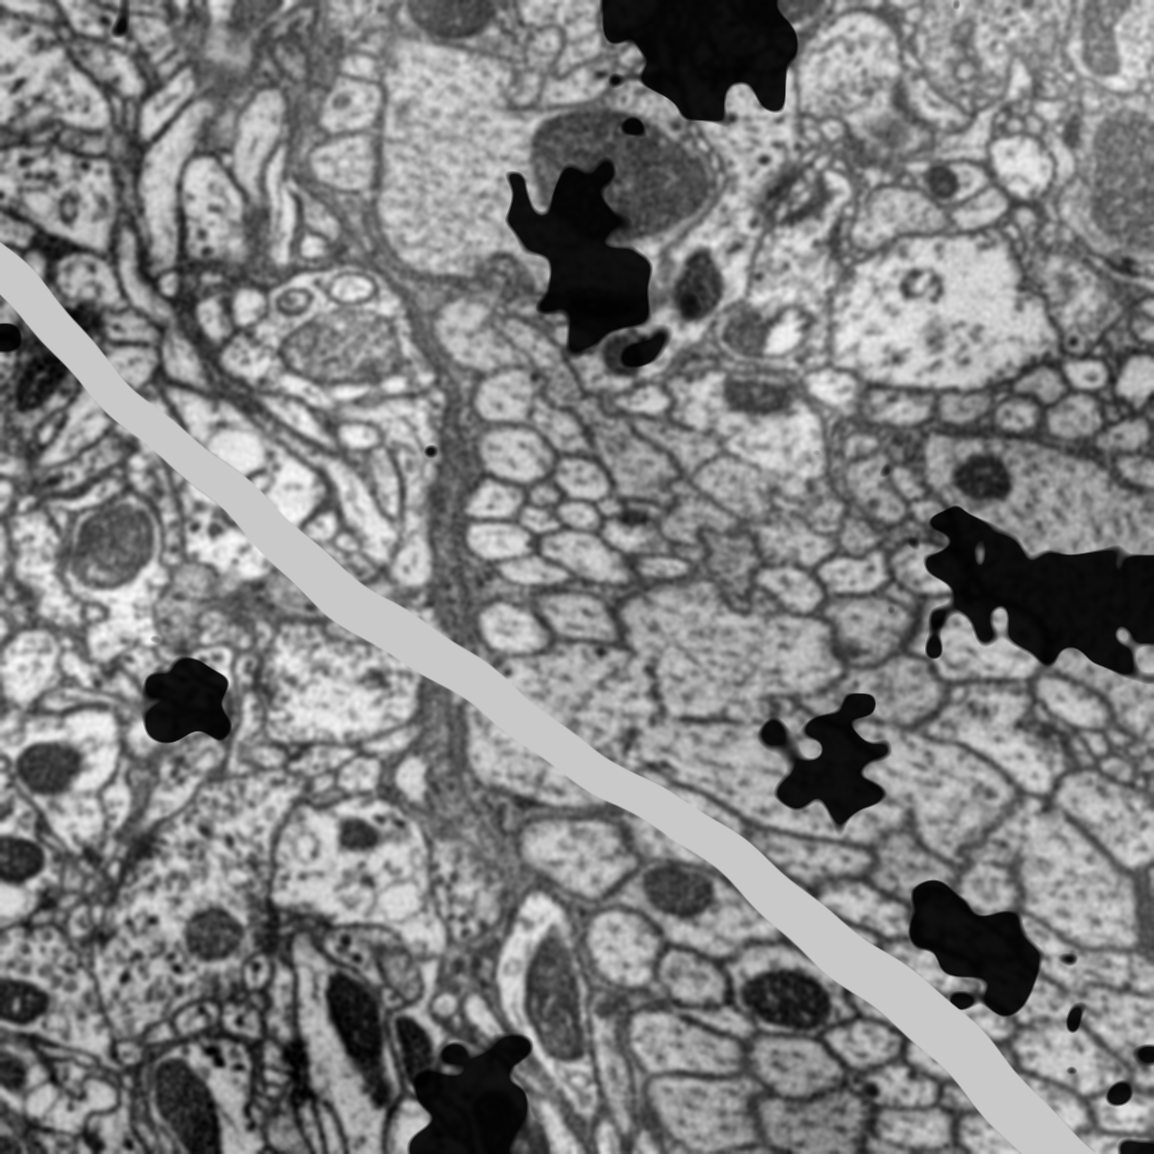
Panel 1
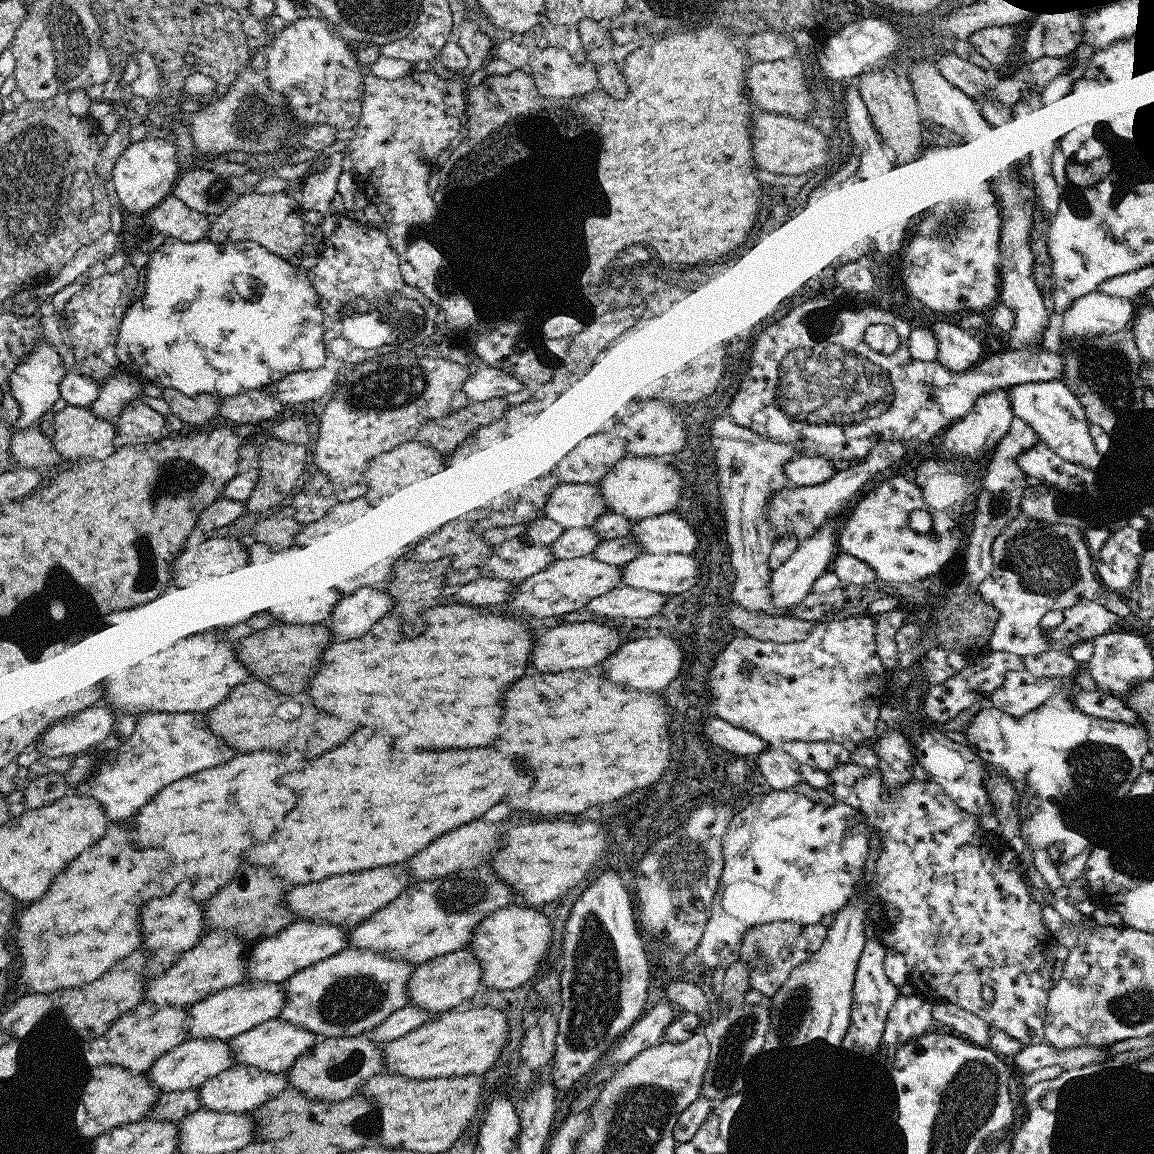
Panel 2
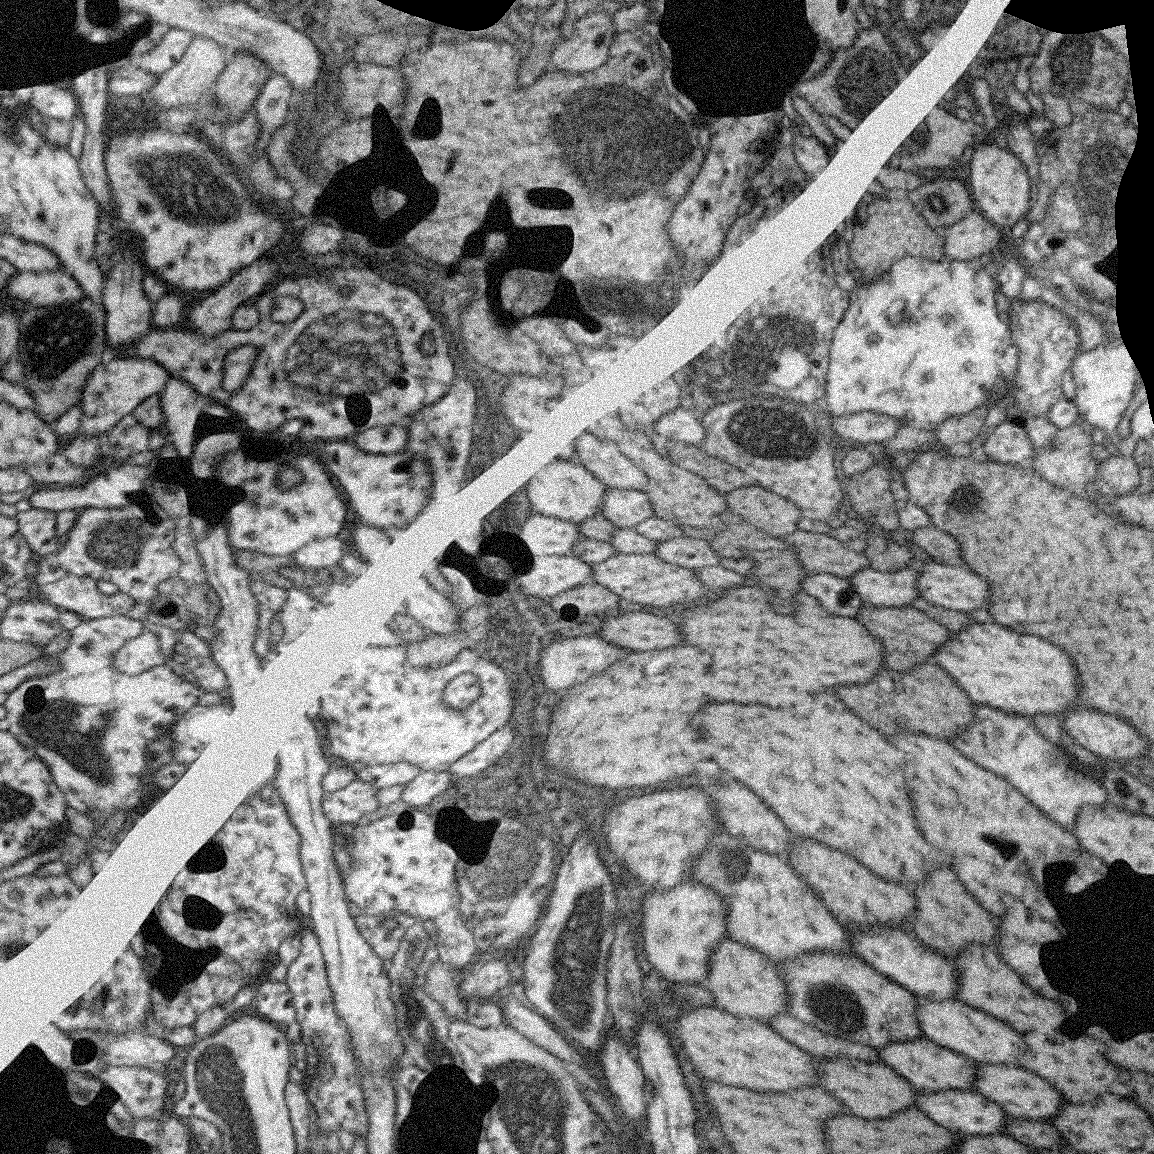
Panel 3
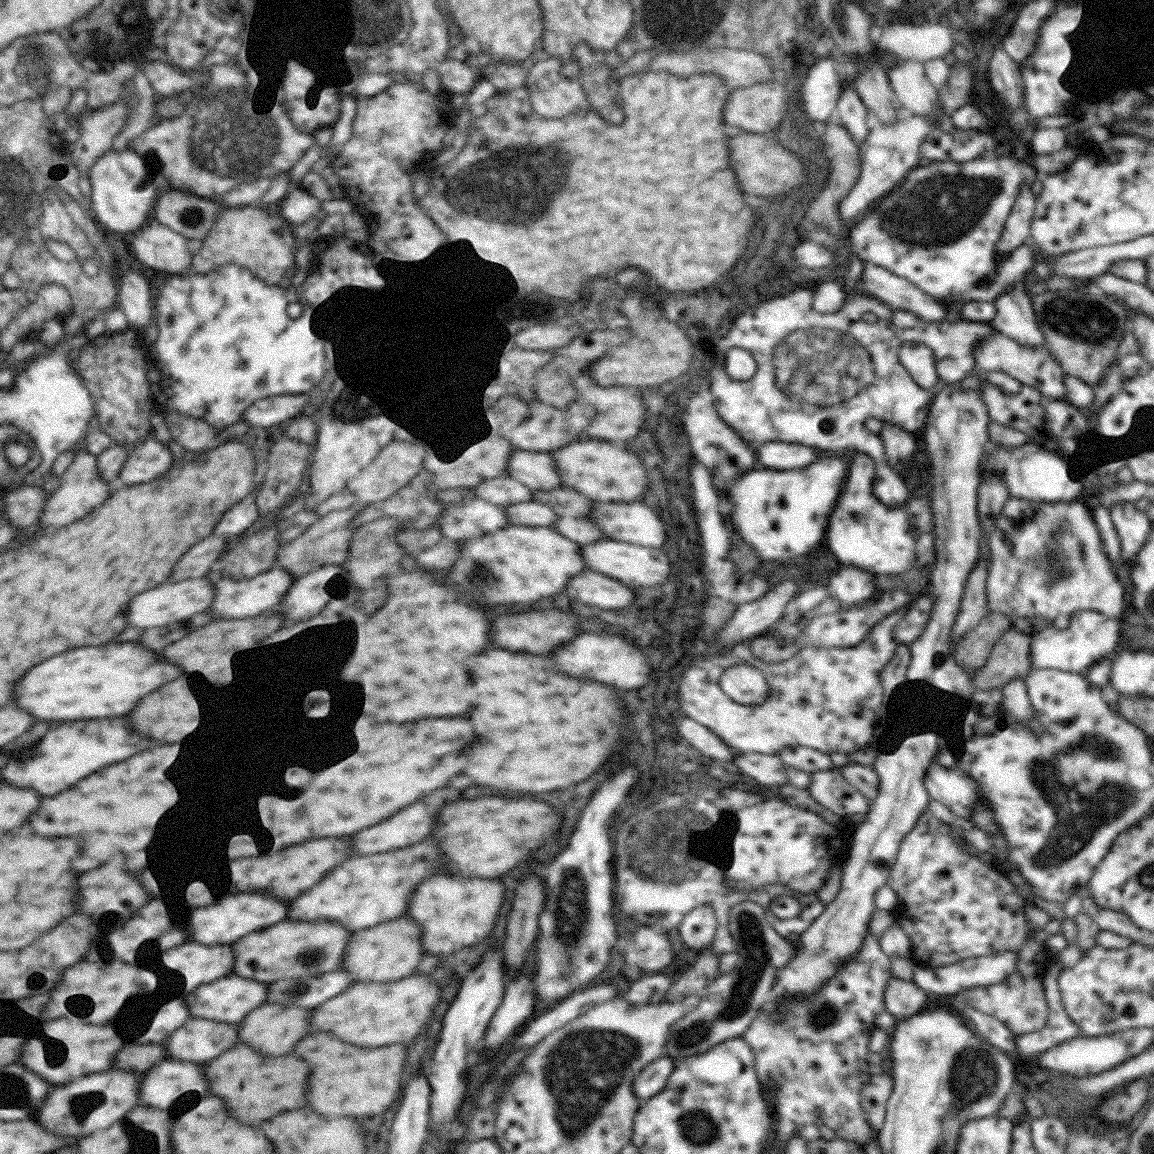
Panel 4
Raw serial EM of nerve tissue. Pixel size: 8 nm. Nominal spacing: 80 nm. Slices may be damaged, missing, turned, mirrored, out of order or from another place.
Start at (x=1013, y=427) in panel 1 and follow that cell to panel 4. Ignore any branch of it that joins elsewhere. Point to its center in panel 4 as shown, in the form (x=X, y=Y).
(x=147, y=462)

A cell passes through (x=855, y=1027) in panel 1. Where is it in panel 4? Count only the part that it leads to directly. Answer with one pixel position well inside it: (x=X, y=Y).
(x=227, y=1000)

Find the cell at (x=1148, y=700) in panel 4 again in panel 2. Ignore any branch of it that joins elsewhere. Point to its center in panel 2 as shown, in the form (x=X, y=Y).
(x=1152, y=701)

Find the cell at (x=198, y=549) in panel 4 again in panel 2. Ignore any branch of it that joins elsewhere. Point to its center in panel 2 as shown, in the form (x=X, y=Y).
(x=222, y=512)

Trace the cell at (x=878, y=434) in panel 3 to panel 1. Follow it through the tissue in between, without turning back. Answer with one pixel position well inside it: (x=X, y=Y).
(x=835, y=388)

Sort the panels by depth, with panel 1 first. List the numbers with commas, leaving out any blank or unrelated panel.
1, 2, 3, 4

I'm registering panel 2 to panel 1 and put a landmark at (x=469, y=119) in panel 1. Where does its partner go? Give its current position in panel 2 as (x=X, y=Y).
(x=675, y=102)

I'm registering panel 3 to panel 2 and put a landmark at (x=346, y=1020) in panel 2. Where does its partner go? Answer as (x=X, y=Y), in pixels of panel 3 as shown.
(x=836, y=1029)

